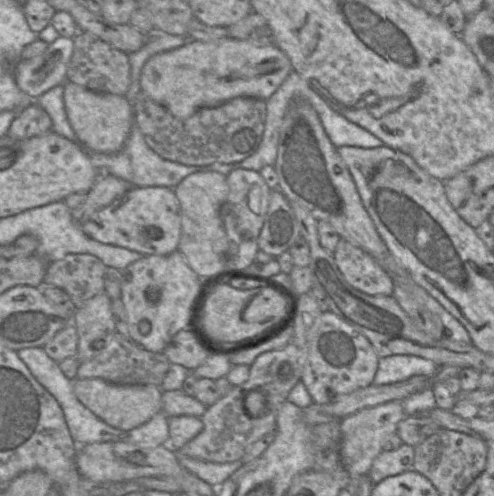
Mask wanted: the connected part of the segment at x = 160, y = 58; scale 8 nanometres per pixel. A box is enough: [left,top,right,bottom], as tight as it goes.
[140,38,293,119]

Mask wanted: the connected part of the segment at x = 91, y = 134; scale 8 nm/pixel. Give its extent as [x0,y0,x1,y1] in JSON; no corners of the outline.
[63,81,134,153]

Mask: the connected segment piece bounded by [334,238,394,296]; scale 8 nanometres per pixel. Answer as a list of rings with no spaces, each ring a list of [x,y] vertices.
[[[341,238],[334,252],[345,280],[355,289],[372,296],[392,296],[394,282],[367,252]]]

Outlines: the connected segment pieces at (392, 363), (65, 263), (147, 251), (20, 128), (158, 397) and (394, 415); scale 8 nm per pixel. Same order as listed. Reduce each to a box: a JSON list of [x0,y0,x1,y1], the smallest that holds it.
[[373,355,438,385],[43,254,106,308],[81,187,181,256],[7,104,52,139],[74,378,162,430],[340,401,405,478]]

